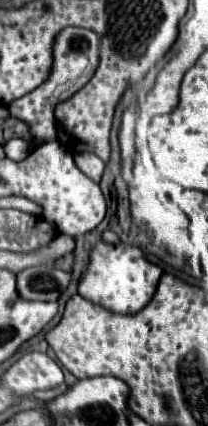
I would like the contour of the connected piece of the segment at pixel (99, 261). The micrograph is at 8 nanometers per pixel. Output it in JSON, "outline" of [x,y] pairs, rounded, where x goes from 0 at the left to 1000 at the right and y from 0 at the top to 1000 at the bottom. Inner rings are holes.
{"outline":[[[466,566],[428,594],[428,617],[380,660],[380,692],[553,735],[659,735],[707,716],[707,707],[726,707],[774,641],[774,627],[716,617],[668,580]]]}

